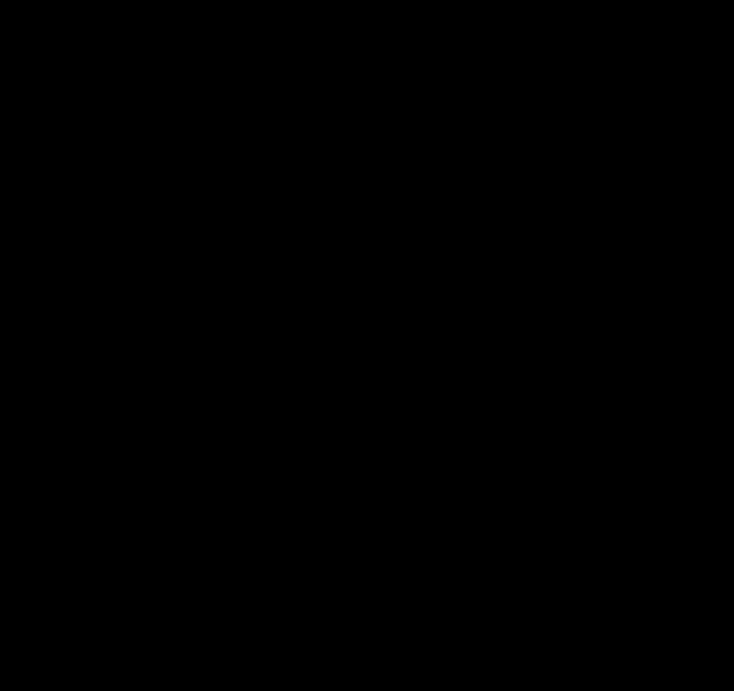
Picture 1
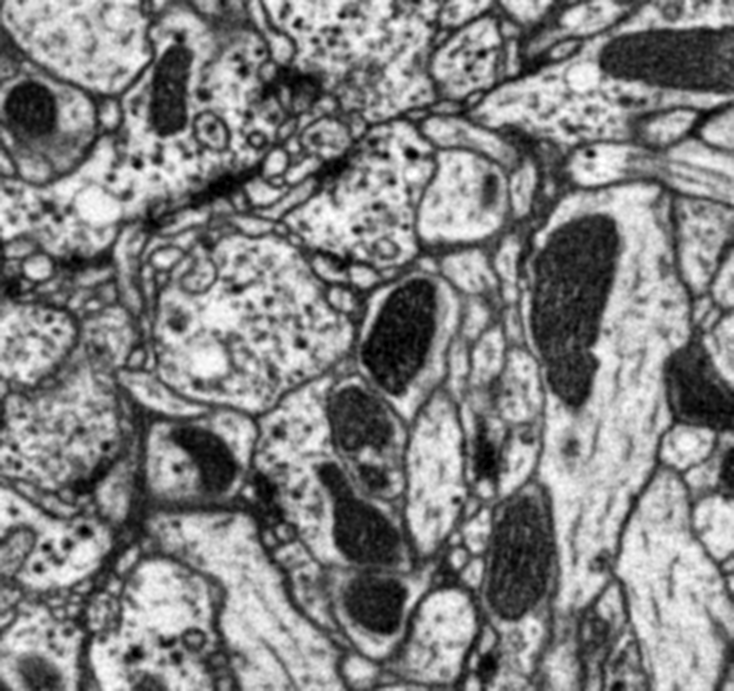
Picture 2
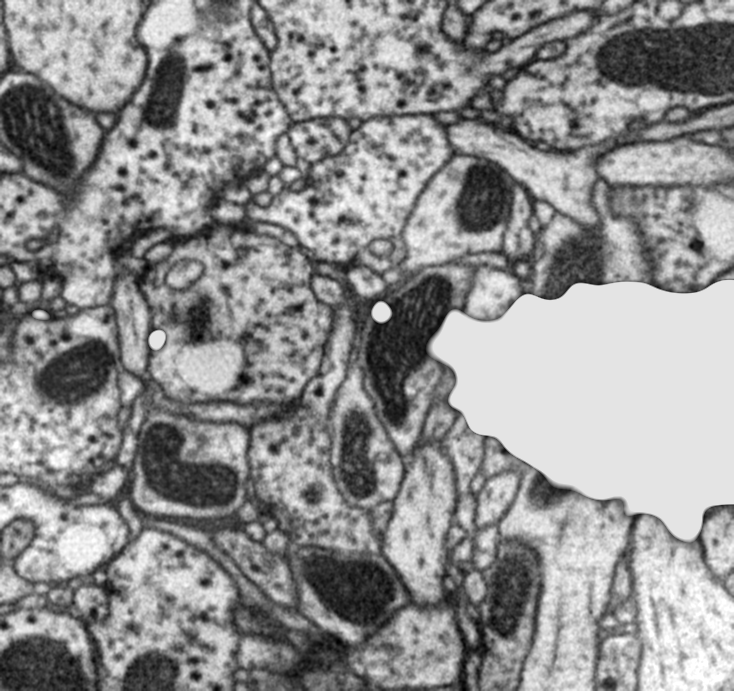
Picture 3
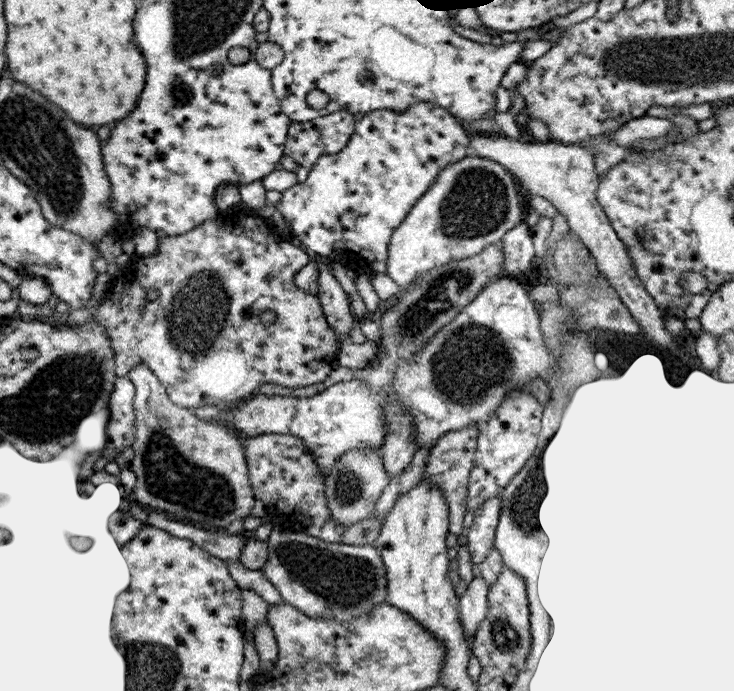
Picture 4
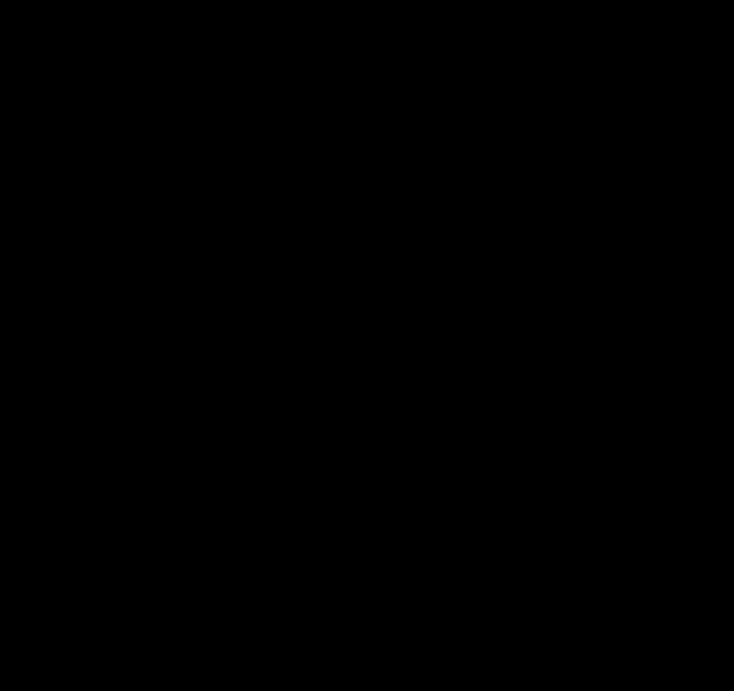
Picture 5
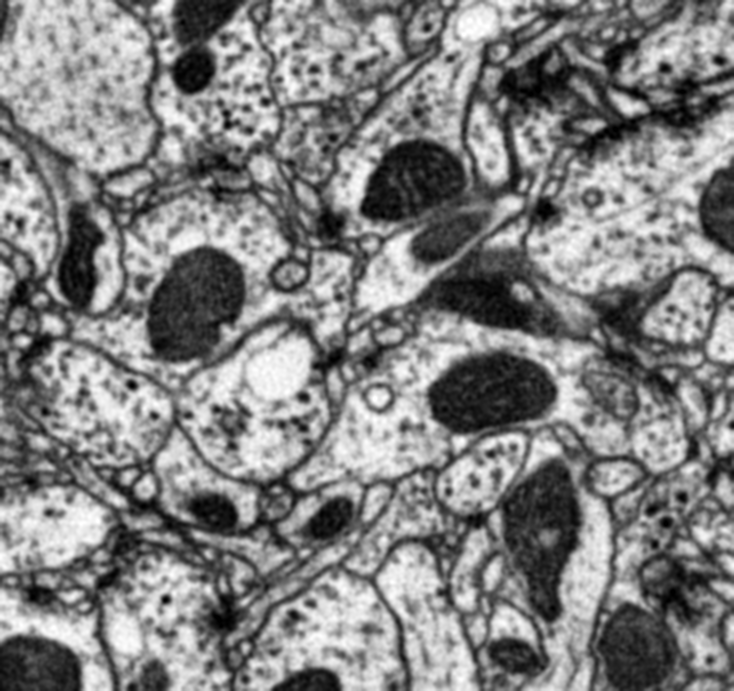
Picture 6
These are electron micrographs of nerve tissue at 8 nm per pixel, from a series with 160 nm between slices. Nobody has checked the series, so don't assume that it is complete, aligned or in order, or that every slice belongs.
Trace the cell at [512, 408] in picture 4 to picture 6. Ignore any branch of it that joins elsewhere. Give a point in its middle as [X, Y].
[471, 485]

